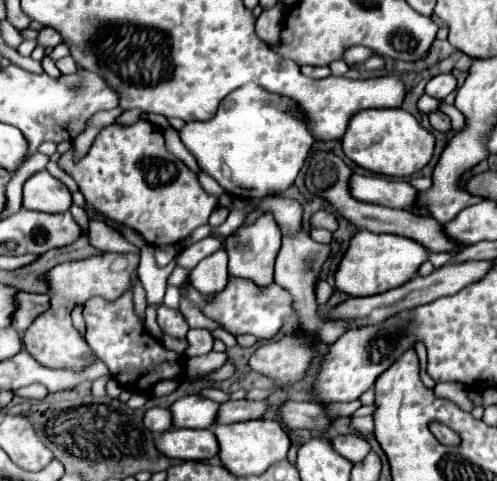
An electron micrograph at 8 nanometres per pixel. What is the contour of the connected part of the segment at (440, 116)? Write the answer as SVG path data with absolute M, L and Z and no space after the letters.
M432 112L430 114L430 124L434 130L438 132L450 132L450 118L444 114L444 112Z

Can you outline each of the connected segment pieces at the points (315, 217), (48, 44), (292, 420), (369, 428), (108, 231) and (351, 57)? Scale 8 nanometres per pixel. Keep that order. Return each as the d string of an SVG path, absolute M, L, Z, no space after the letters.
M316 212L310 218L310 228L326 228L334 232L338 228L338 222L336 222L336 216L330 212Z
M42 28L38 32L36 42L38 42L38 46L44 46L46 50L52 50L54 46L58 46L62 42L62 36L56 30L52 30L52 28Z
M282 402L276 412L288 430L326 430L330 426L324 406L312 402Z
M364 416L364 418L352 418L352 424L358 432L366 434L366 432L374 432L374 420L372 416Z
M96 218L88 222L88 236L90 236L90 244L104 252L138 252L115 229L108 228L104 222L98 222Z
M350 46L350 48L346 48L346 52L344 52L344 62L348 64L348 66L352 66L352 64L356 64L356 62L364 62L366 58L370 58L372 56L372 50L370 48L366 48L366 46Z

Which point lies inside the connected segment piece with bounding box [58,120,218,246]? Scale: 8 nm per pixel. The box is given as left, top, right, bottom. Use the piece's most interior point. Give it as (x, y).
(128, 174)

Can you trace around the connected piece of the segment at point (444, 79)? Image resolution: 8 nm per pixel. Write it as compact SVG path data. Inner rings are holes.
M438 74L432 76L430 82L426 84L426 94L436 100L444 100L454 88L456 88L456 78L452 74Z

